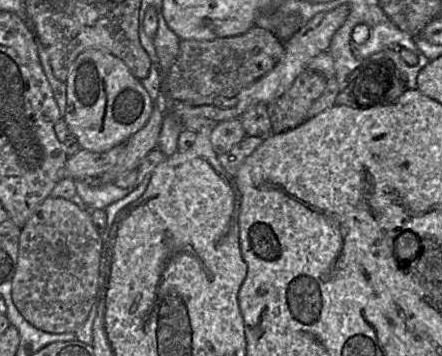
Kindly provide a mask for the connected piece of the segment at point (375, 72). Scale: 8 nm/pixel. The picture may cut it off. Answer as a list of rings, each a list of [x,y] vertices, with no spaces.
[[[386,60],[361,62],[361,72],[338,93],[335,105],[362,108],[395,102],[407,88],[395,75],[392,62]]]

